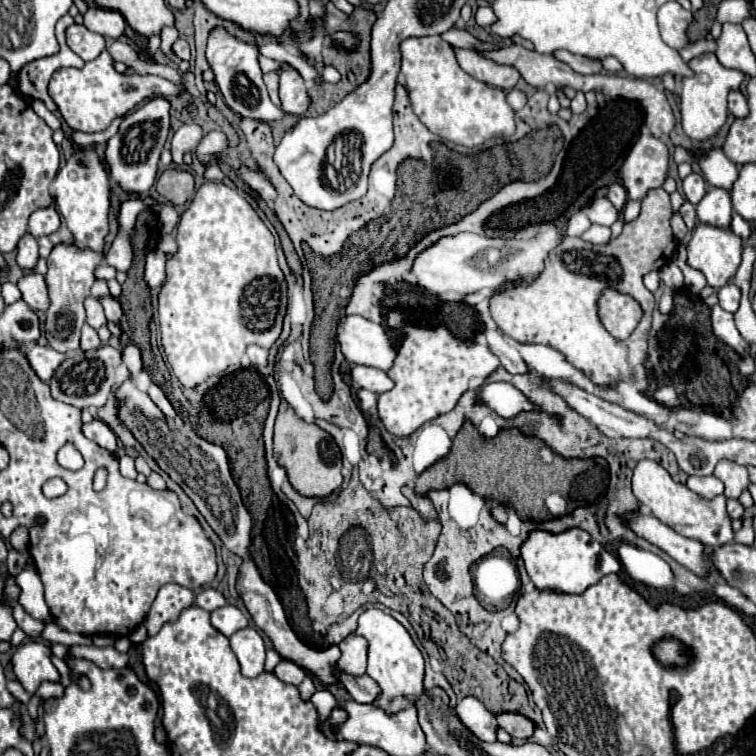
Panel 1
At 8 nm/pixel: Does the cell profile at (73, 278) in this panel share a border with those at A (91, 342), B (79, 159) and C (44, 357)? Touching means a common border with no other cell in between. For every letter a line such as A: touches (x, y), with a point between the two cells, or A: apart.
A: touches (80, 335)
B: touches (89, 248)
C: touches (56, 350)

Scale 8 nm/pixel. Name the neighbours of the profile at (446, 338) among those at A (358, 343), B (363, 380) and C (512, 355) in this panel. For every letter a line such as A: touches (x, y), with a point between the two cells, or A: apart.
A: touches (396, 358)
B: touches (392, 387)
C: touches (494, 354)

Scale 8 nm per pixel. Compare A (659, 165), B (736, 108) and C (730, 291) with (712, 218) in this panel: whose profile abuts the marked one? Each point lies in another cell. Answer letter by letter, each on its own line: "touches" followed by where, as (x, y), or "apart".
A: apart
B: apart
C: apart

